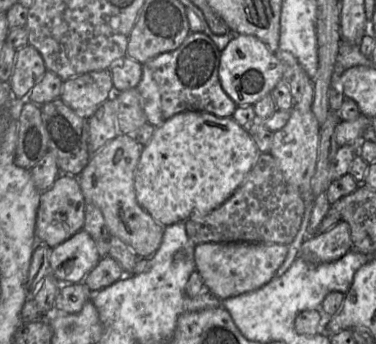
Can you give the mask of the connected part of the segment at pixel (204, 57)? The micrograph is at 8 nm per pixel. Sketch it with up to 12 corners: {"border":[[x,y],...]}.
{"border":[[191,32],[142,64],[147,122],[177,113],[232,117],[220,50]]}

